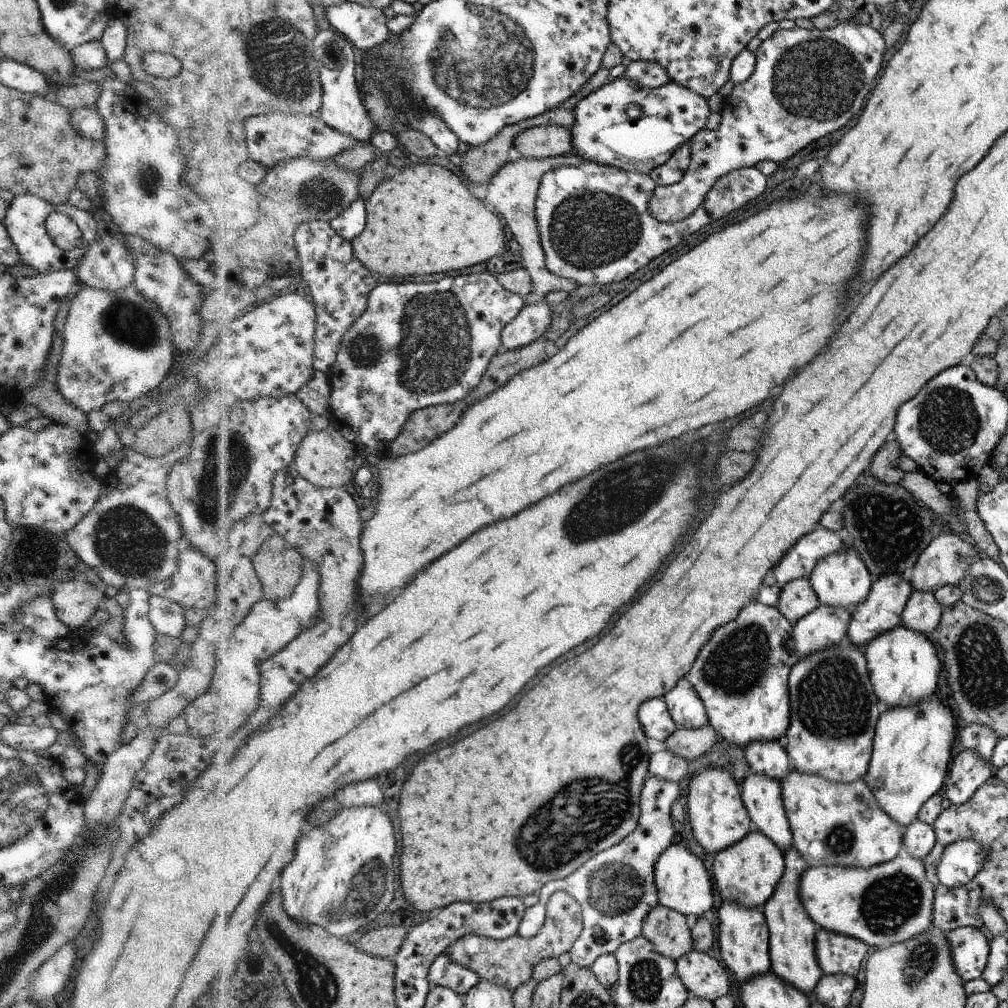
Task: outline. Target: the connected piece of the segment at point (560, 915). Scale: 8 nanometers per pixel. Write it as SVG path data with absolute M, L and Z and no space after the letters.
M558 890L549 899L544 925L536 936L527 939L516 934L508 939L494 940L483 936L468 935L448 948L446 954L452 958L452 962L462 964L464 968L472 970L480 981L488 980L492 984L514 990L532 978L534 965L540 960L558 957L572 948L572 944L582 932L582 917L583 908L577 899L569 891Z

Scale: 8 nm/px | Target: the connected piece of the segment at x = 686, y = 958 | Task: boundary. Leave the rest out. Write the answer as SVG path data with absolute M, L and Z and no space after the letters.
M690 950L676 961L677 972L690 995L714 1001L728 992L728 974L708 952Z

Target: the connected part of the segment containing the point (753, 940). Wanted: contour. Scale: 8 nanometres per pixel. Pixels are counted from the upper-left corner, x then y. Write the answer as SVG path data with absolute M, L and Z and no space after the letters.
M723 900L718 914L718 918L720 918L718 938L722 962L726 964L726 968L730 968L734 978L739 982L748 982L750 978L762 976L771 970L769 928L766 924L764 906L744 908L736 902Z

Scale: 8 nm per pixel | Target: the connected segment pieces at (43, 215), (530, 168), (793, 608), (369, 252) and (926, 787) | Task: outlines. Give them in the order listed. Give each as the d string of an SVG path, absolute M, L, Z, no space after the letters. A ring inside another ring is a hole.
M26 193L15 195L14 200L8 206L2 223L6 227L12 244L16 246L16 250L20 254L20 263L26 264L26 266L32 266L40 274L52 274L52 272L61 270L75 270L86 249L90 246L90 242L96 240L96 226L98 224L94 221L92 215L93 213L90 210L78 209L68 203L68 201L61 205L53 205L50 202L46 202L46 200L42 200L38 195ZM52 212L63 212L66 216L71 217L83 235L82 246L78 246L78 248L71 251L64 251L52 242L46 230L46 219Z
M574 152L558 156L556 158L524 158L515 156L506 163L488 182L488 193L486 200L494 207L494 210L506 220L506 224L510 226L516 242L520 245L523 266L530 273L532 280L532 292L525 297L525 304L536 304L546 299L549 292L557 290L565 290L572 292L579 287L573 280L566 280L556 276L550 272L546 266L545 249L542 248L541 231L538 228L536 215L537 192L540 190L542 176L549 170L559 166L578 166L585 160L582 160Z
M798 578L787 583L780 592L778 602L778 610L792 625L816 610L820 604L808 578Z
M410 164L402 171L393 173L390 177L387 177L384 182L380 182L377 188L374 190L372 196L369 197L369 203L367 206L368 222L366 224L366 230L362 234L358 234L358 238L353 241L356 256L377 276L385 276L393 281L398 280L398 277L402 280L408 278L408 276L426 276L428 274L436 274L444 272L456 272L456 270L464 270L468 266L474 266L474 264L480 264L480 262L486 262L490 260L492 256L498 256L504 252L504 228L502 228L502 222L498 220L498 216L494 216L492 212L488 212L488 208L466 188L466 182L456 176L452 170L444 168L436 164Z
M928 696L914 706L887 708L877 721L873 736L873 758L863 780L869 785L882 810L903 828L914 818L930 796L938 794L945 784L950 760L950 748L956 738L952 710L946 710L944 700Z

